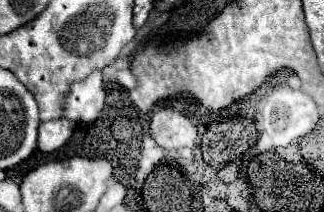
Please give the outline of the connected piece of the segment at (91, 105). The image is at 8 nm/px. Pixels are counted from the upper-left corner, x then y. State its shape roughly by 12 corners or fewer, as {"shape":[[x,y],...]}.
{"shape":[[102,72],[78,80],[64,98],[64,118],[94,122],[104,108]]}

